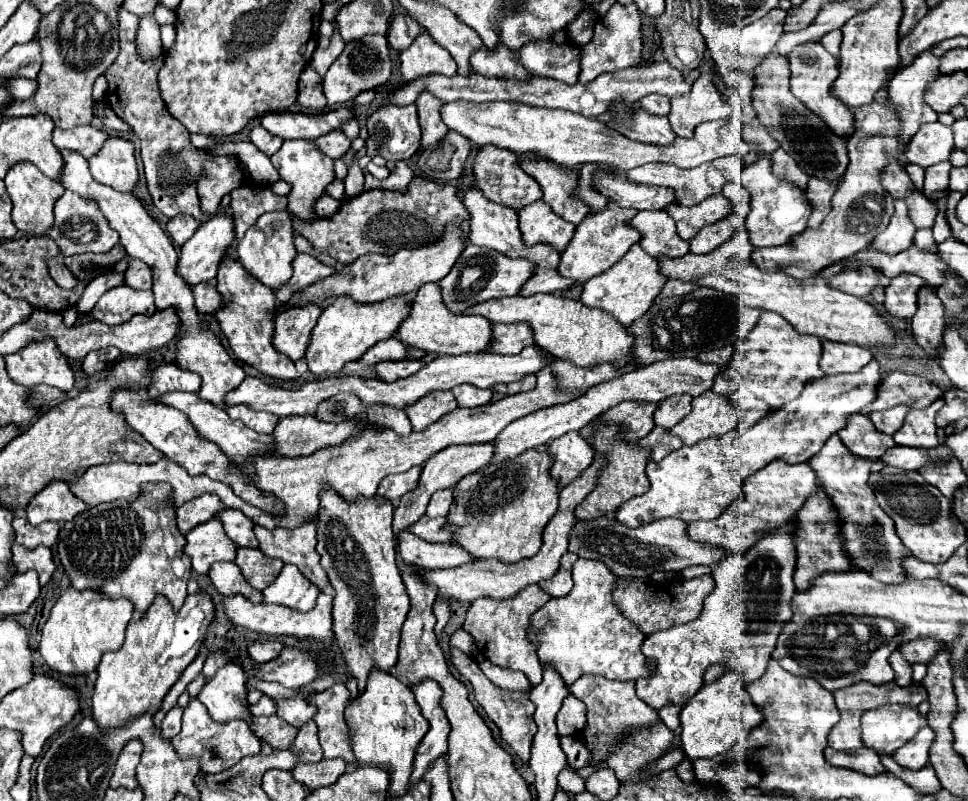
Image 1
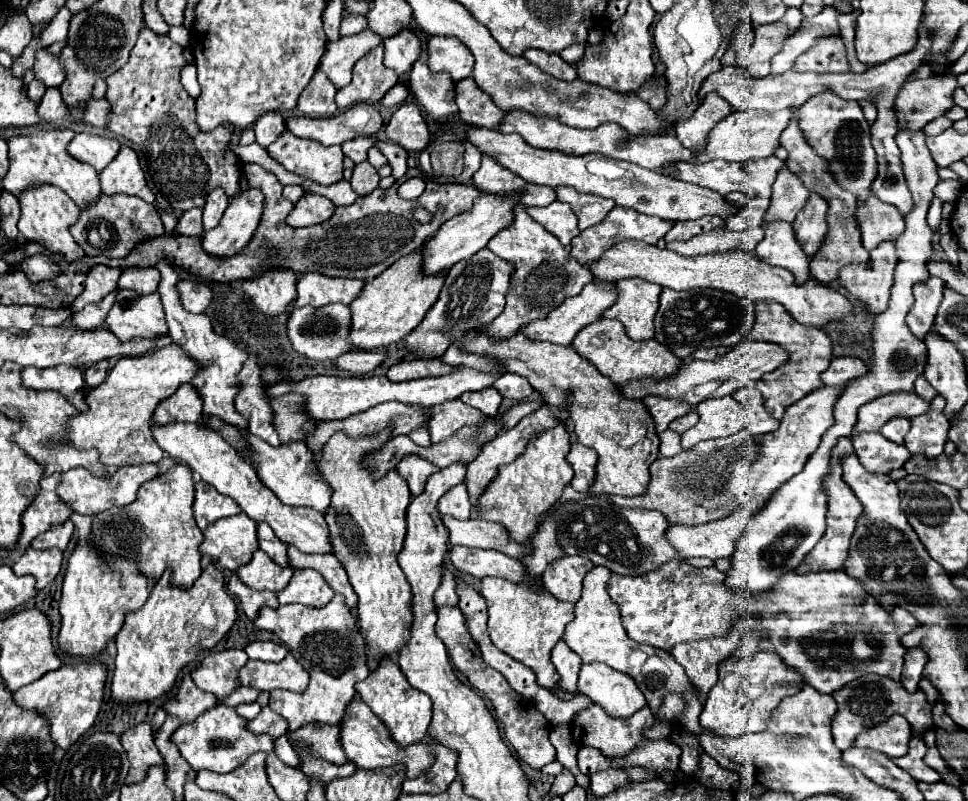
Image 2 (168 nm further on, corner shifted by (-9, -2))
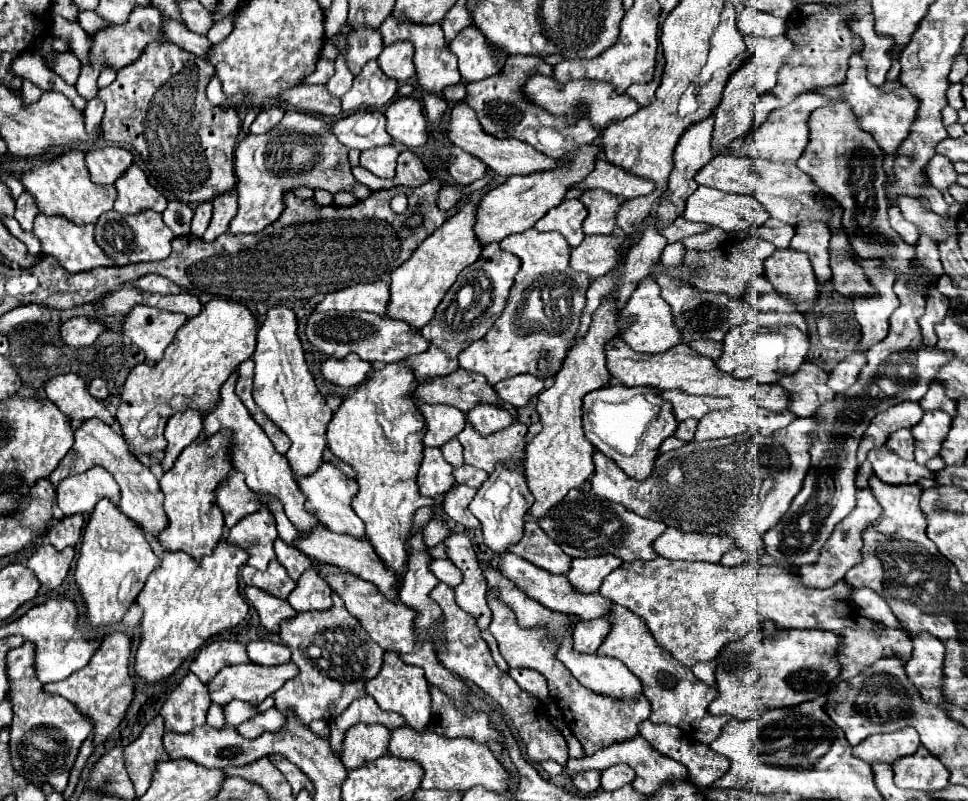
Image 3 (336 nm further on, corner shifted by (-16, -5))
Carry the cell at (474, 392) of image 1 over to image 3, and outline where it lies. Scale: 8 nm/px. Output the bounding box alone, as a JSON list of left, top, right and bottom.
[468,406,514,436]

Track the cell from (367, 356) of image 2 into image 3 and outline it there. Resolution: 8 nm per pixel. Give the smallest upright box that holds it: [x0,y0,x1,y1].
[320,354,372,388]

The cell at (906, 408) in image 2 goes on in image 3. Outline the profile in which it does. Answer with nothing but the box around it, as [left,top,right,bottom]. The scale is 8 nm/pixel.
[858,402,924,466]

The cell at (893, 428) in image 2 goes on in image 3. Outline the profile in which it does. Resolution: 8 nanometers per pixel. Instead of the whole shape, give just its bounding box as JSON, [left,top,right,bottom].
[886,428,914,460]

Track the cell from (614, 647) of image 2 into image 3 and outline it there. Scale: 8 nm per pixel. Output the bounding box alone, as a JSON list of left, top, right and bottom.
[598,604,730,744]

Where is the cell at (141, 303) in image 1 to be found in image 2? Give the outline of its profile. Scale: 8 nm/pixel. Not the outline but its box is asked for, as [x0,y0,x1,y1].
[105,289,167,341]

